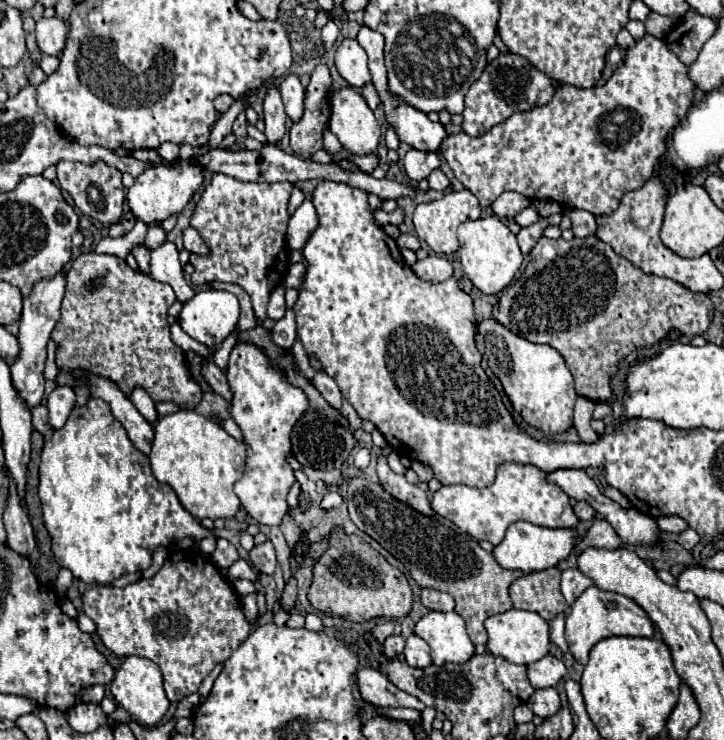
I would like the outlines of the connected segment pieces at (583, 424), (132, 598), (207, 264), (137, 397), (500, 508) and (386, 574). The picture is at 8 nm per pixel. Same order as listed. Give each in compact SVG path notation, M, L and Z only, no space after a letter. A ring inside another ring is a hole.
M578 398L576 406L574 406L574 428L580 436L582 442L596 442L598 434L592 430L590 420L592 420L592 410L594 410L594 402L588 398Z
M192 548L174 552L152 578L142 578L126 588L116 588L112 584L90 586L82 594L82 606L84 614L94 620L96 632L110 652L116 656L136 654L160 666L164 690L172 704L194 694L214 666L226 662L230 652L234 652L234 648L238 648L250 634L250 622L244 618L242 600L234 592L232 584L206 554Z
M214 174L210 186L204 190L200 204L194 210L194 216L190 220L192 228L196 228L202 236L202 240L208 244L212 250L210 256L192 256L192 266L196 272L192 274L192 284L194 286L210 286L212 282L232 282L242 286L252 300L254 314L258 320L264 320L266 316L266 306L272 290L282 282L288 270L288 254L290 250L284 244L286 236L286 226L288 226L288 198L292 194L292 184L290 182L274 182L274 184L250 184L242 180L234 180L232 176L226 174ZM250 250L250 258L242 252Z
M136 388L136 390L132 392L130 400L132 400L132 404L138 408L138 412L140 412L146 420L150 420L150 424L154 424L154 422L158 420L156 404L154 404L154 400L148 396L148 392L146 392L146 390Z
M506 462L498 468L496 480L486 488L476 490L470 486L442 486L432 498L432 508L446 520L454 522L462 532L470 534L476 540L488 540L494 546L498 546L502 542L502 538L506 536L506 528L518 520L524 520L524 522L530 522L536 526L544 526L544 528L576 528L578 518L572 512L568 496L562 492L562 488L558 488L556 484L550 484L550 480L546 480L546 476L548 476L546 472L542 472L540 468L534 468L532 464Z
M336 532L330 538L330 548L314 566L314 582L308 590L312 606L324 614L342 616L350 622L366 622L376 616L404 618L412 610L412 588L406 576L390 566L368 542L360 536Z

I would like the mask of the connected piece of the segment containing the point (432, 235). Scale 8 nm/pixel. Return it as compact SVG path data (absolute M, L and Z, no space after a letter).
M452 190L444 194L440 200L418 204L414 210L414 228L416 228L416 236L424 240L436 254L450 256L458 250L458 238L456 238L458 226L466 220L476 220L476 218L480 218L480 204L476 196L468 190L460 190L460 192Z

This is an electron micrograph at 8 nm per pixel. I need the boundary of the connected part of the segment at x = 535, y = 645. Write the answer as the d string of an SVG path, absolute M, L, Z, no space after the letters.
M514 608L504 614L490 616L484 626L488 630L488 650L494 656L502 656L514 664L532 664L550 652L550 626L536 612Z

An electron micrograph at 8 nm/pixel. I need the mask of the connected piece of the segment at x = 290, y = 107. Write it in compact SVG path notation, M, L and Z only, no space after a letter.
M288 74L282 84L280 84L280 94L284 102L284 110L290 116L292 122L298 122L302 118L302 108L304 108L304 86L300 84L296 74Z

